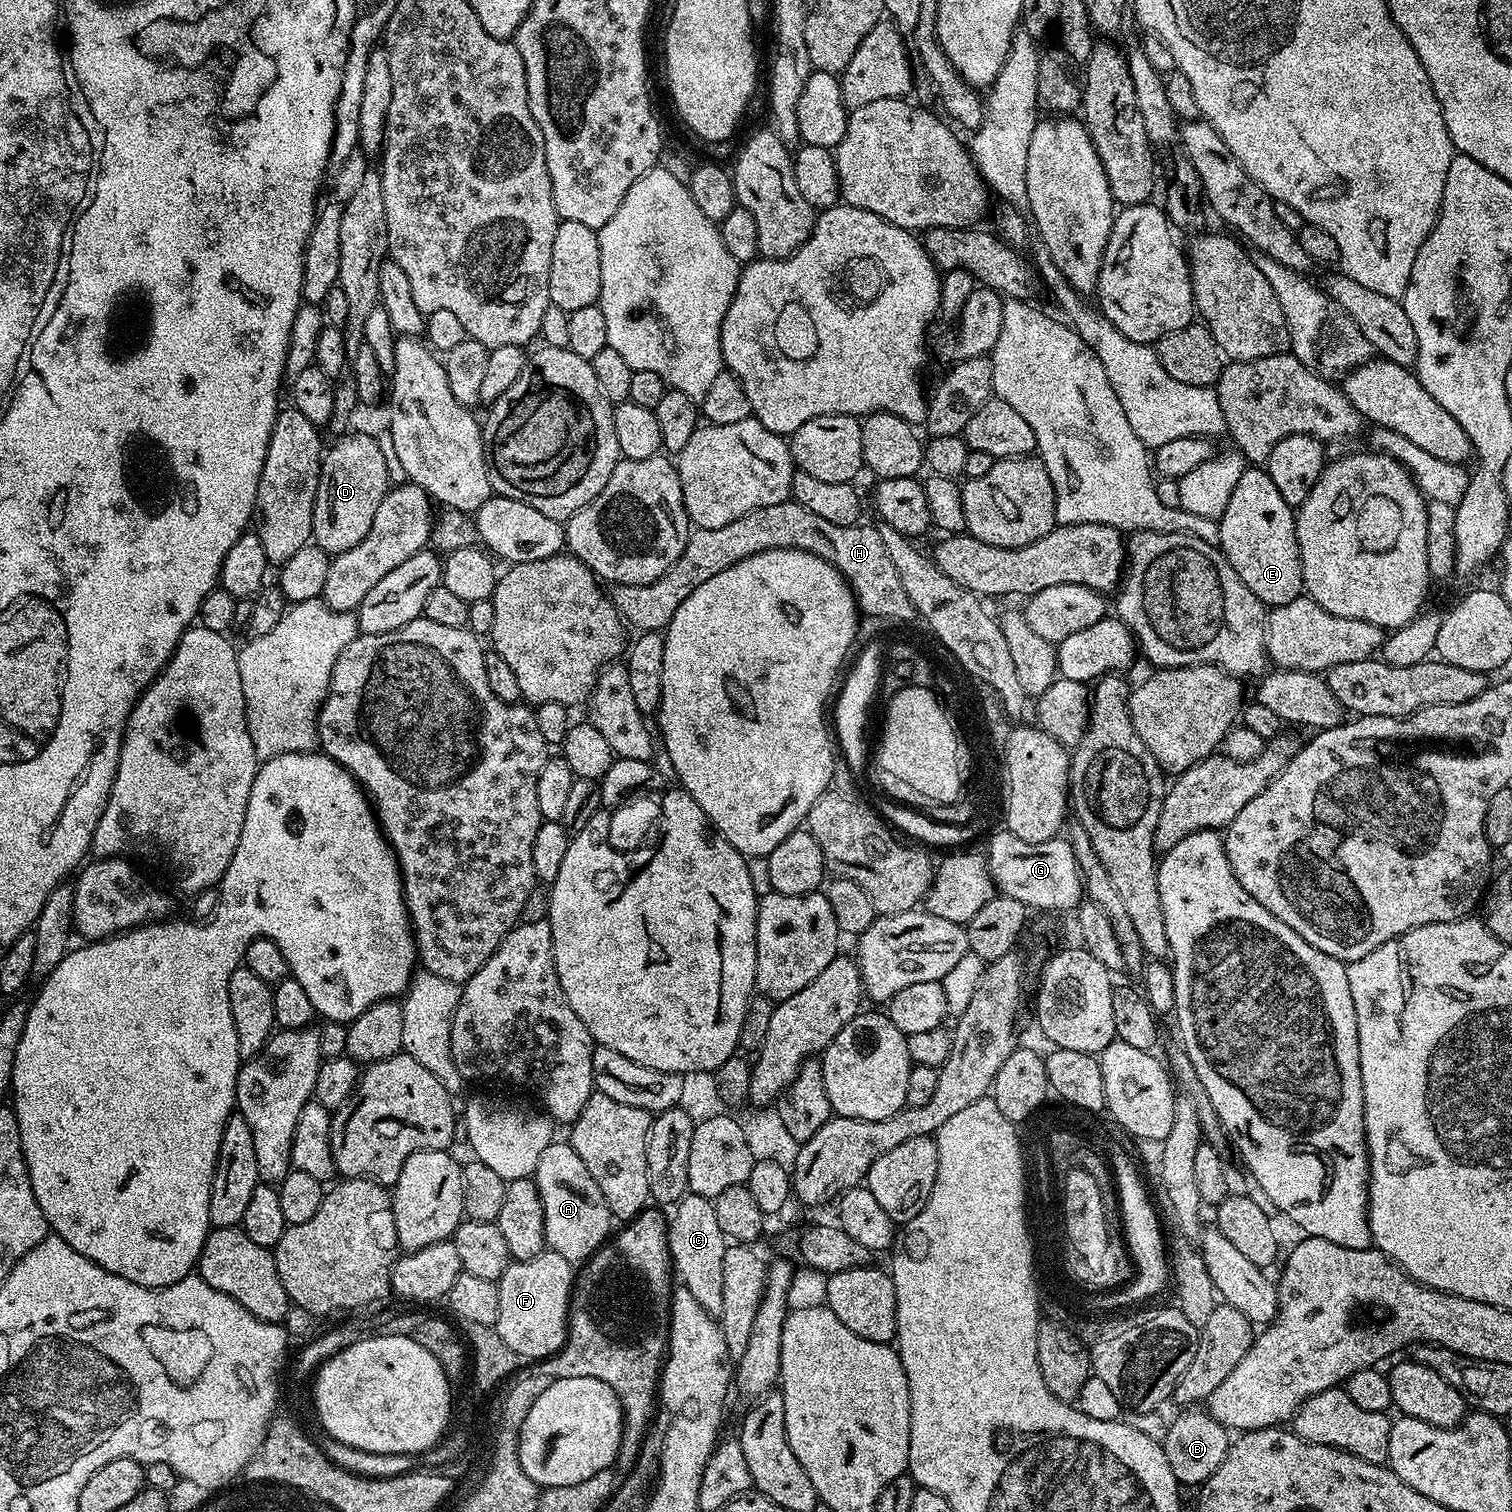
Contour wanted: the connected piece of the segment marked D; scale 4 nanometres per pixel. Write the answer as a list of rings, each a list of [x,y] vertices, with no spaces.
[[[352,432],[339,437],[332,449],[323,453],[320,462],[320,481],[314,502],[314,522],[312,540],[322,550],[330,554],[345,552],[370,530],[374,523],[374,513],[382,506],[382,498],[388,493],[390,483],[387,476],[386,461],[379,449],[375,435]]]

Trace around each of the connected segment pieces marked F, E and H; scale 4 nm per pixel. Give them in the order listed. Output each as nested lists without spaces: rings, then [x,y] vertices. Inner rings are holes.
[[[543,1250],[529,1261],[509,1263],[498,1281],[496,1333],[525,1361],[543,1362],[556,1355],[568,1334],[568,1303],[572,1297],[574,1266],[562,1254]]]
[[[1245,467],[1242,478],[1238,478],[1238,486],[1234,486],[1234,494],[1230,494],[1230,502],[1226,502],[1226,510],[1220,516],[1219,549],[1224,557],[1234,566],[1238,578],[1246,582],[1246,586],[1266,606],[1275,606],[1294,602],[1294,598],[1304,592],[1304,575],[1300,565],[1300,551],[1296,537],[1296,512],[1293,505],[1278,494],[1278,486],[1274,486],[1274,478],[1263,467]]]
[[[791,498],[783,500],[778,506],[762,506],[750,514],[742,514],[742,518],[730,522],[730,526],[718,526],[718,530],[696,528],[689,531],[688,541],[678,562],[674,562],[674,566],[670,566],[670,570],[666,570],[666,574],[662,574],[662,578],[642,586],[615,585],[610,592],[612,604],[620,612],[620,617],[624,619],[625,625],[632,627],[633,624],[640,632],[660,632],[667,629],[668,624],[674,618],[674,610],[678,610],[678,606],[682,606],[682,602],[686,602],[686,598],[690,598],[690,594],[694,594],[694,590],[698,586],[702,586],[702,582],[706,582],[706,578],[714,578],[714,574],[722,574],[722,570],[734,566],[734,562],[742,562],[742,558],[753,556],[759,552],[775,548],[797,548],[803,552],[812,552],[818,558],[830,562],[844,575],[844,579],[852,587],[857,609],[863,615],[865,612],[866,615],[877,616],[880,620],[915,621],[917,615],[914,606],[910,602],[906,590],[902,590],[902,582],[898,582],[898,570],[894,570],[894,562],[890,562],[890,554],[886,554],[886,546],[882,546],[882,538],[878,534],[878,530],[875,526],[864,527],[863,523],[834,526],[834,522],[826,522],[826,518],[818,518],[818,514],[806,510],[806,506],[797,504]]]

